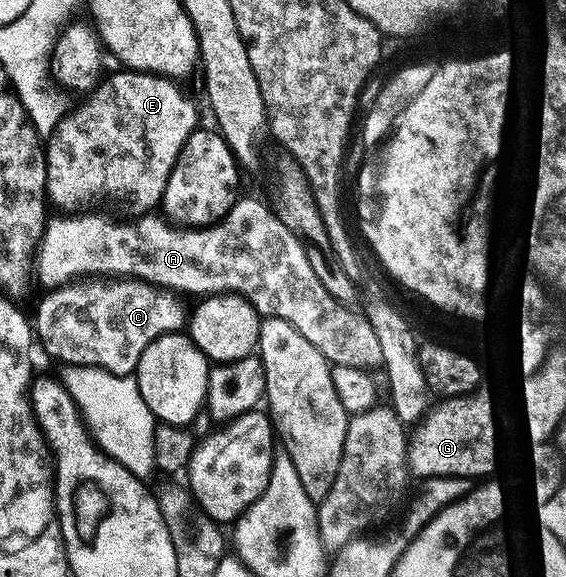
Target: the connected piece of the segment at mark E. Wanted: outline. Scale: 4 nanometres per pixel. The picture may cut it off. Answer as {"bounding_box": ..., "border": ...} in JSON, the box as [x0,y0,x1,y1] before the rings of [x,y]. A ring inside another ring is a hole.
{"bounding_box":[44,69,198,209],"border":[[[116,69],[112,76],[101,78],[95,88],[87,92],[84,103],[84,113],[80,109],[74,110],[59,120],[56,128],[47,136],[46,150],[44,151],[44,168],[46,169],[46,195],[49,200],[52,199],[57,203],[57,208],[74,209],[78,203],[88,203],[95,195],[100,195],[104,190],[117,191],[120,195],[129,195],[130,198],[136,199],[136,203],[140,209],[148,209],[151,203],[159,204],[164,197],[166,189],[166,181],[170,177],[170,173],[174,169],[174,161],[178,157],[178,153],[182,149],[182,145],[190,137],[192,131],[198,127],[198,107],[195,102],[192,103],[186,96],[180,92],[181,84],[171,79],[165,79],[162,75],[149,75],[147,71],[130,71],[127,69]]]}

